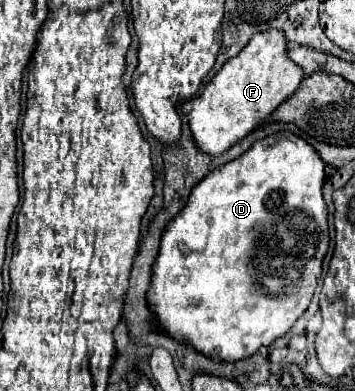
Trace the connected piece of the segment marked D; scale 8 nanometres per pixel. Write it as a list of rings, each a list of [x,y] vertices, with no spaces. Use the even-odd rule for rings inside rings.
[[[280,131],[276,135],[270,135],[262,141],[256,141],[252,145],[252,149],[248,149],[246,153],[242,153],[242,157],[236,157],[234,161],[222,165],[222,169],[214,169],[214,173],[210,173],[210,177],[204,177],[190,193],[190,199],[186,203],[186,207],[168,223],[168,227],[162,233],[162,241],[160,241],[160,253],[158,259],[154,263],[154,271],[152,271],[152,287],[148,291],[148,303],[150,309],[154,313],[154,323],[160,325],[166,333],[170,333],[172,337],[190,343],[196,351],[204,353],[206,357],[212,357],[216,361],[240,361],[246,359],[250,355],[254,355],[260,347],[270,345],[274,339],[286,335],[290,331],[290,327],[300,319],[300,315],[306,311],[306,307],[310,305],[310,299],[314,295],[320,271],[322,271],[322,261],[324,255],[328,253],[328,211],[326,211],[326,203],[322,197],[322,185],[326,179],[326,165],[320,157],[320,153],[316,149],[312,149],[312,145],[308,141],[304,141],[302,137],[290,133],[290,131]],[[286,267],[288,273],[288,299],[280,297],[272,297],[272,295],[264,295],[260,293],[262,283],[266,277],[270,275],[280,275],[278,271]]]

